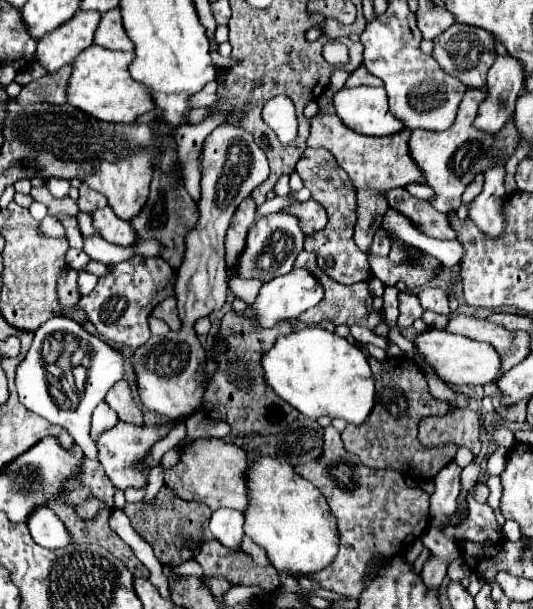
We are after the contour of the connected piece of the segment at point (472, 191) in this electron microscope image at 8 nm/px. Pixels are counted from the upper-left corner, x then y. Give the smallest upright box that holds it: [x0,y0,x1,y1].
[463,173,483,203]

